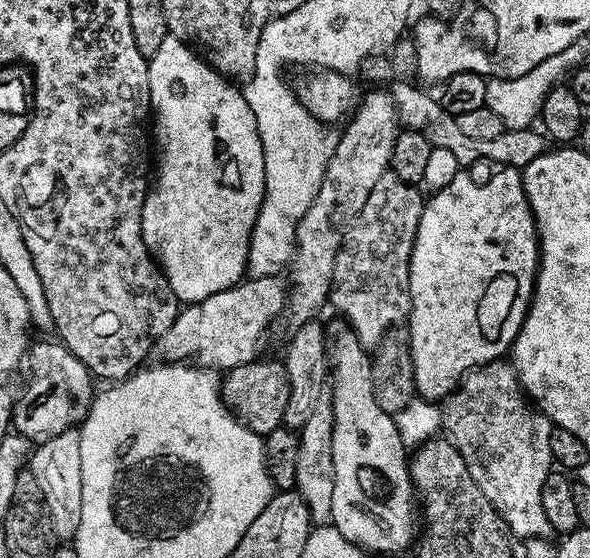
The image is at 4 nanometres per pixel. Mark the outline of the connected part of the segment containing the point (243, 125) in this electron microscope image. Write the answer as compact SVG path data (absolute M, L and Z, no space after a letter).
M170 33L161 41L161 49L149 61L147 68L151 82L151 109L153 112L153 139L159 142L159 176L154 176L153 186L147 192L147 199L143 202L141 213L141 229L143 240L148 251L159 265L163 276L169 281L175 297L180 304L200 303L213 293L221 293L229 289L234 283L244 278L247 270L247 254L251 248L251 234L257 221L257 213L261 209L261 201L265 193L265 153L261 145L261 137L257 129L257 121L253 109L249 109L249 101L245 101L242 90L234 82L223 78L214 71L207 60L200 57L186 43L181 42Z

